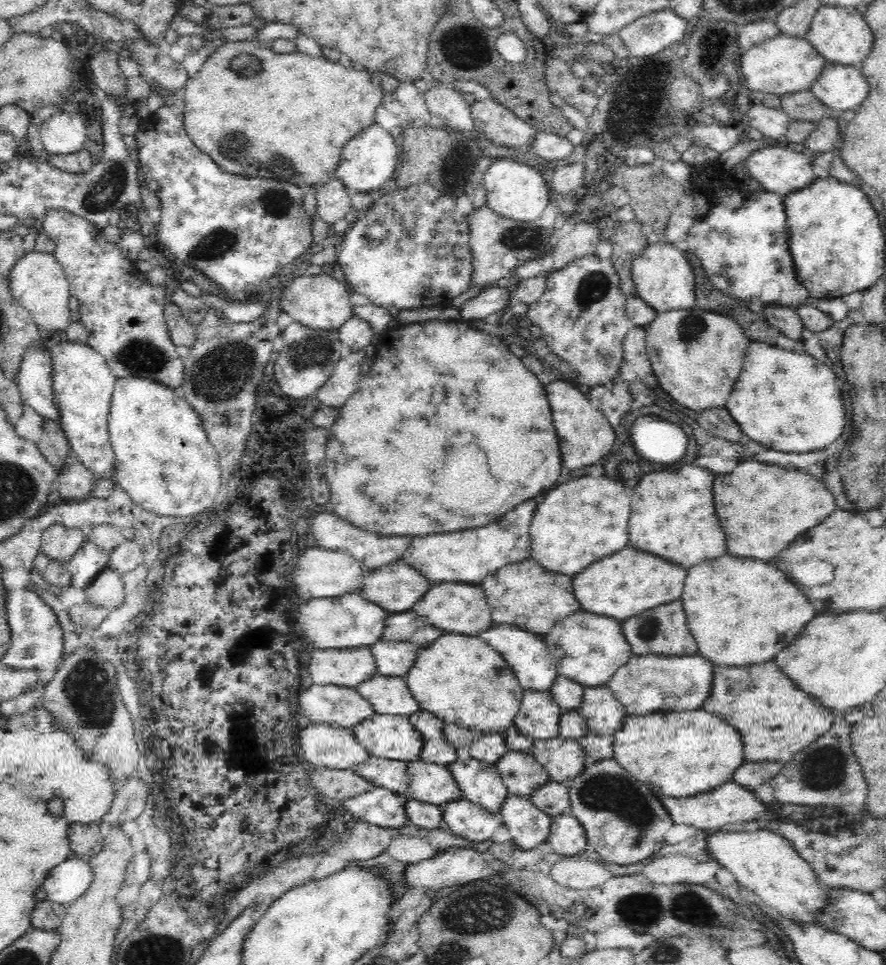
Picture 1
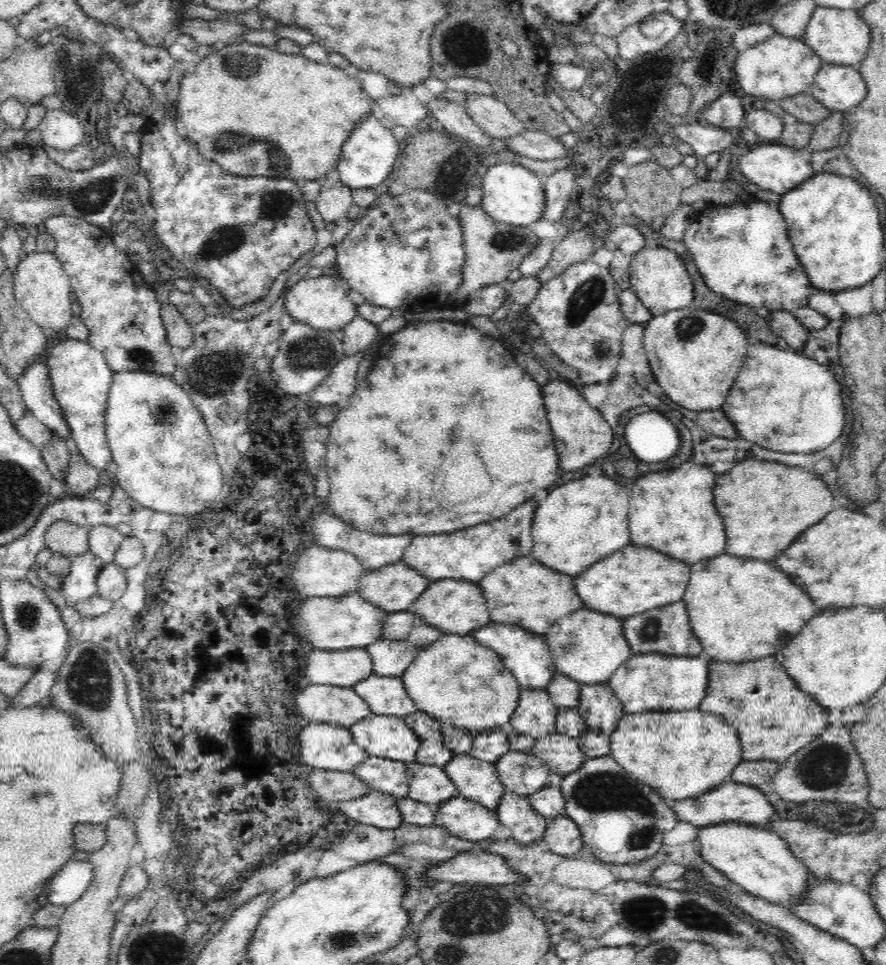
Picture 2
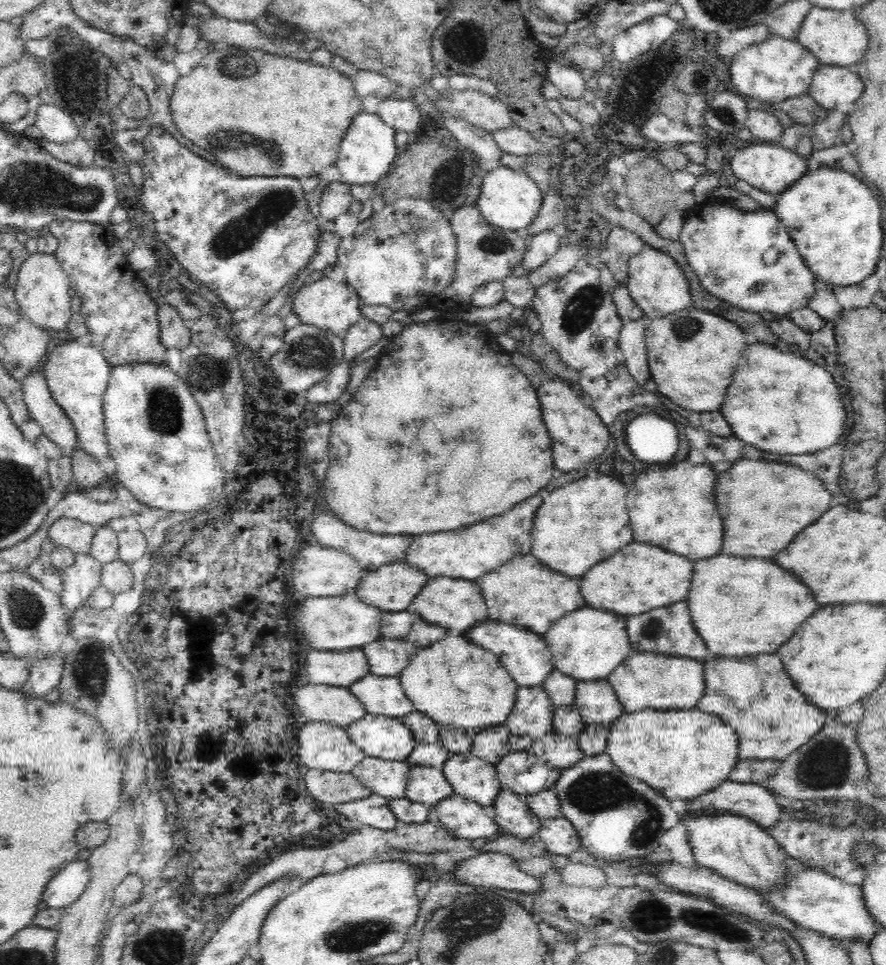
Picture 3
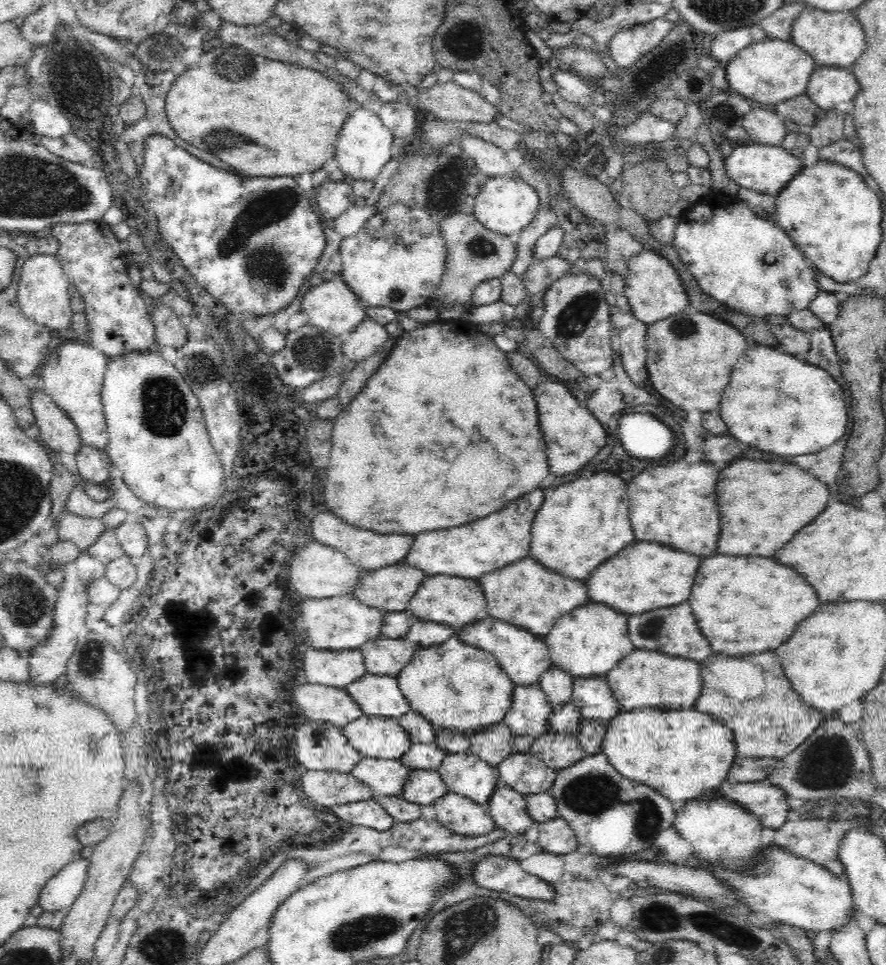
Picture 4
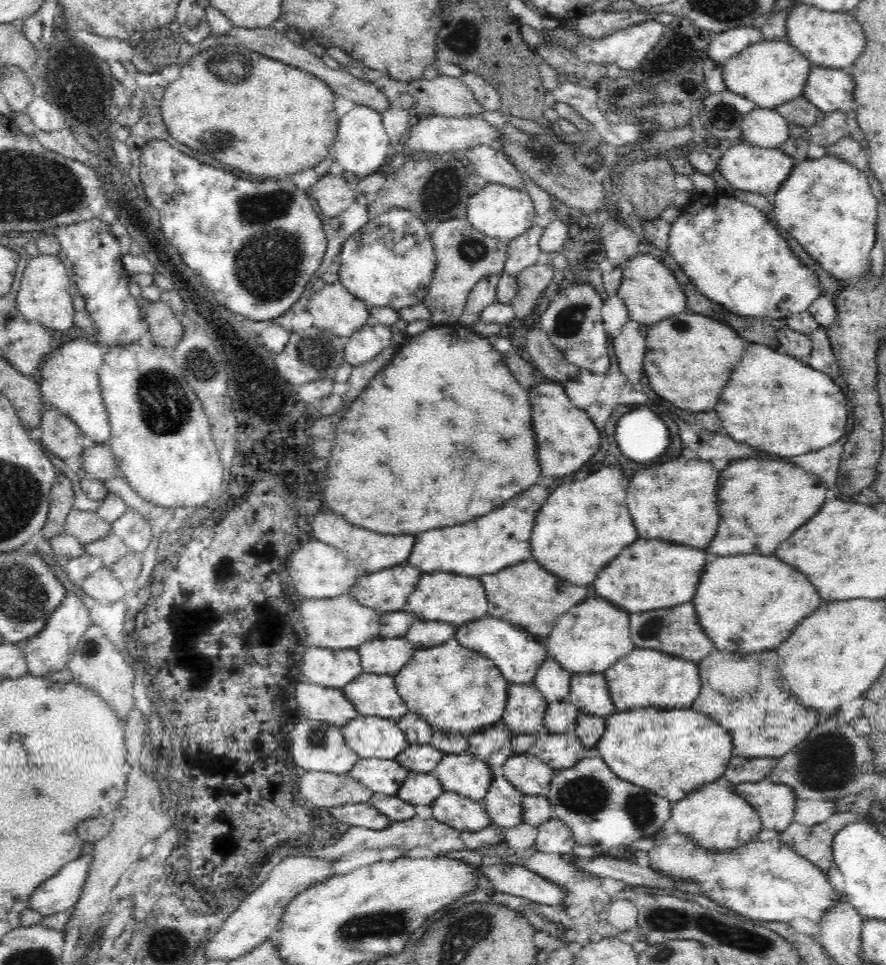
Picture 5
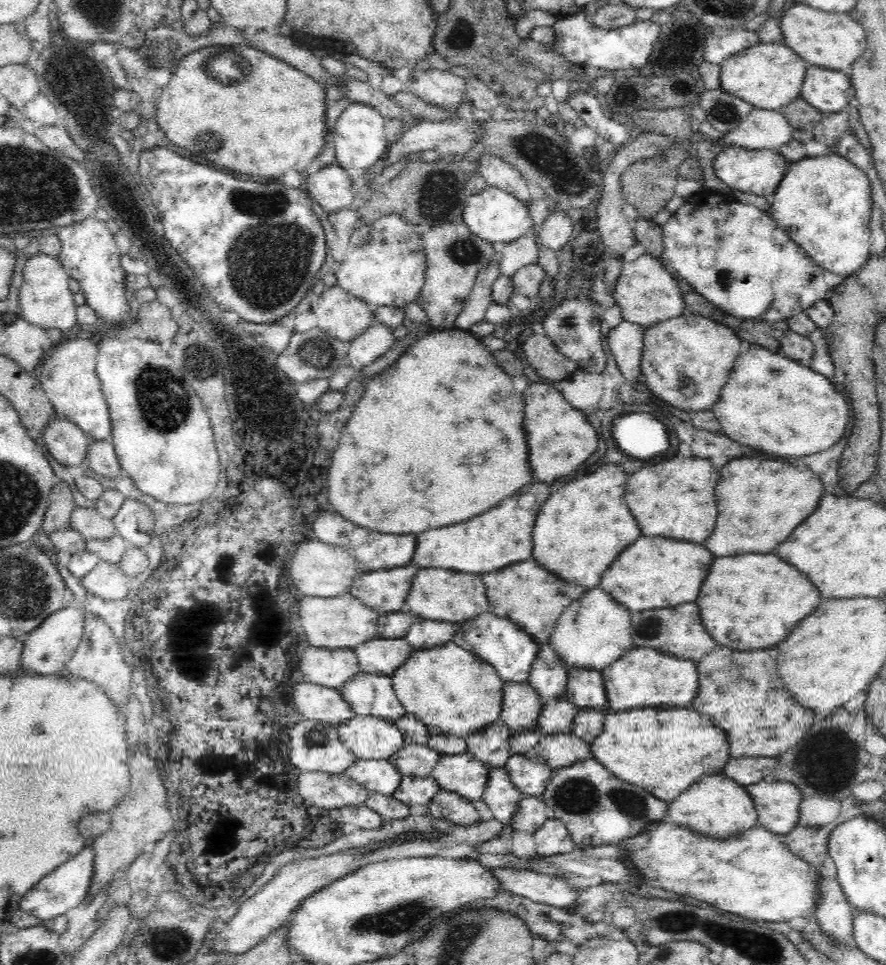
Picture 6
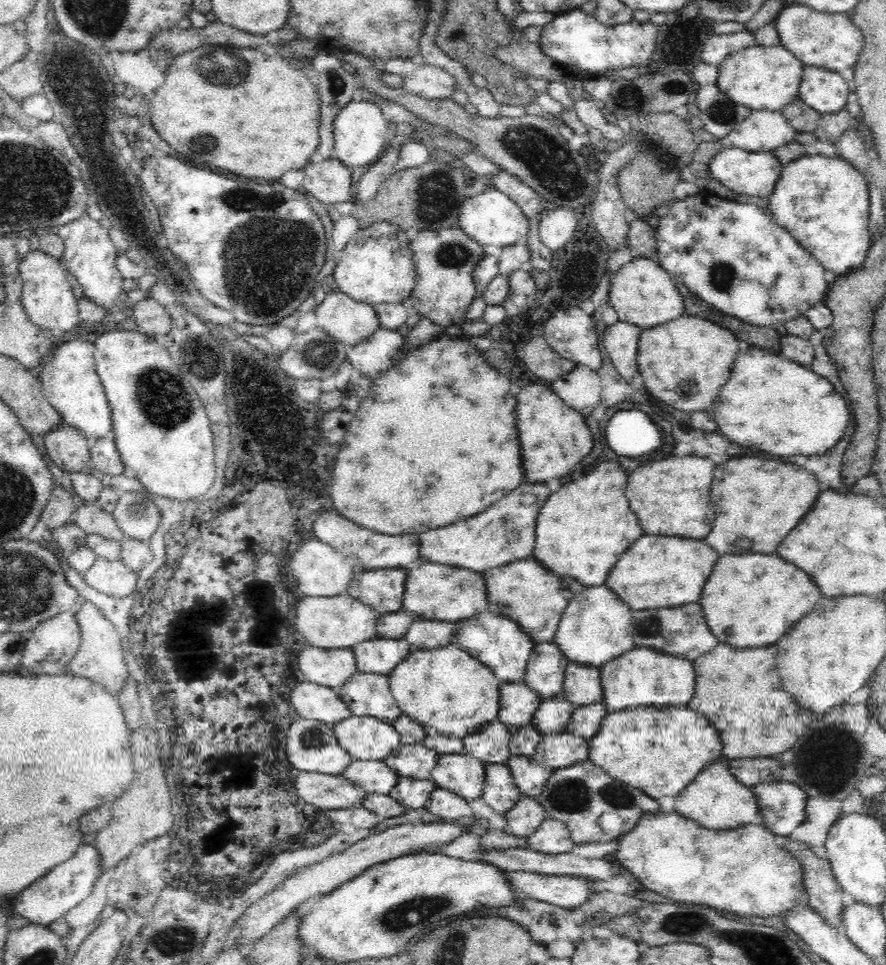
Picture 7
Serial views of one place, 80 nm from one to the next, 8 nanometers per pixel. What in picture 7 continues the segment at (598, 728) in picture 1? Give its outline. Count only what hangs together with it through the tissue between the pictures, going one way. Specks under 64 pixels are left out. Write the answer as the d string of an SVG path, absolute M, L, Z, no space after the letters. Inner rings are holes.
M570 660L564 674L561 697L572 705L588 705L603 701L601 670L591 664L575 663Z

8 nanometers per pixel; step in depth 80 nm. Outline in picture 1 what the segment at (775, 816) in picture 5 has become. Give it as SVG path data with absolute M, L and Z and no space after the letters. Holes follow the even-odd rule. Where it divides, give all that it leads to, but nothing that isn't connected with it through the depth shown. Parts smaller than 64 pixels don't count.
M732 781L722 784L722 786L714 788L712 792L706 792L706 794L682 798L660 796L660 800L662 800L662 804L666 807L668 814L676 824L695 826L702 831L742 826L742 824L756 821L760 814L763 812L767 814L768 811L768 805L758 799L754 795L754 791L741 784L734 784Z

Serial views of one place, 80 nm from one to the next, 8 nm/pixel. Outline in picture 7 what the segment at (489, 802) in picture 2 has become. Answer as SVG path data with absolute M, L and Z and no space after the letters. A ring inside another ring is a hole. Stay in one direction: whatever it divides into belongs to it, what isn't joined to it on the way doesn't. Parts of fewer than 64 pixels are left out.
M442 754L431 772L430 780L440 787L461 796L467 801L483 795L485 763L471 754Z

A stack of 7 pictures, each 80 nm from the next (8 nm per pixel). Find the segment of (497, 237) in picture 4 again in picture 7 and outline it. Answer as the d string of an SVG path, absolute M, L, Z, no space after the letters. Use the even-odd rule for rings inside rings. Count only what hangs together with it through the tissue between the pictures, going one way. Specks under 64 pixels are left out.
M458 226L418 232L408 244L414 261L414 290L408 297L415 310L443 329L456 325L457 321L465 318L478 294L472 272L482 254L485 254L482 247L480 243L467 237Z

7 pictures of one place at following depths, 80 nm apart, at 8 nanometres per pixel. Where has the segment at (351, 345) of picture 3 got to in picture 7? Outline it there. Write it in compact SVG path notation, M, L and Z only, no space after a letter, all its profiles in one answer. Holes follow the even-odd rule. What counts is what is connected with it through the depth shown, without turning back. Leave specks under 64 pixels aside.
M380 327L368 340L347 347L347 362L364 377L377 379L384 373L397 368L414 350L404 347L405 332Z

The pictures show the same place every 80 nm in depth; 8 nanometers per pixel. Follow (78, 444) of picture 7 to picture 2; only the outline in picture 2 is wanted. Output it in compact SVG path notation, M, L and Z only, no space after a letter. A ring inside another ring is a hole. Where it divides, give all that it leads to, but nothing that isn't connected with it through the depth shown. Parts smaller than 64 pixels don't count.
M39 357L33 365L17 380L26 410L48 427L52 436L67 441L71 437L71 430L52 392L48 366Z

